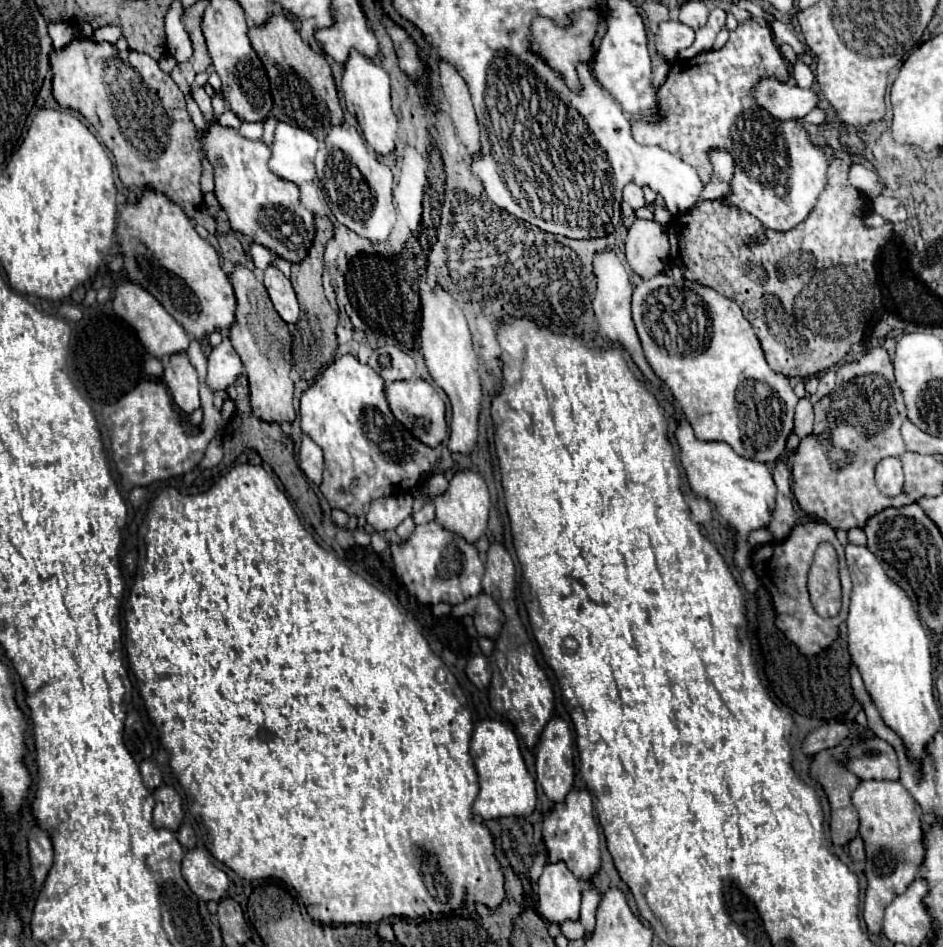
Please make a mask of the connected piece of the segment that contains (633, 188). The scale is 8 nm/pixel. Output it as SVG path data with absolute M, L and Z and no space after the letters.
M630 183L630 185L626 185L624 187L624 201L630 205L630 209L642 209L642 207L646 207L646 203L644 203L644 197L642 197L642 189L638 187L638 185L634 185L634 183Z

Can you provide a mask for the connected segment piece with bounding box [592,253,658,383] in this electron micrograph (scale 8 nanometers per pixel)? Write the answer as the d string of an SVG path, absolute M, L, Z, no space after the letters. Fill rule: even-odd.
M598 253L594 257L594 273L596 273L596 279L598 279L598 289L596 289L596 297L592 301L592 309L594 309L594 315L598 319L600 333L608 341L620 341L626 347L626 351L632 355L632 359L640 367L640 371L652 383L658 383L658 377L654 375L654 371L650 369L648 361L644 359L644 353L642 353L642 347L640 347L640 339L636 335L636 329L634 329L634 323L632 323L632 317L630 317L632 285L630 285L626 267L620 263L620 259L614 253Z

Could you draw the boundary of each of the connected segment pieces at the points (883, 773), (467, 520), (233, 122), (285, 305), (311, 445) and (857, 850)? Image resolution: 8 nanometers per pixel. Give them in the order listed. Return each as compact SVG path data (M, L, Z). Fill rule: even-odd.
M872 737L850 749L846 767L860 779L898 781L896 751L882 739Z
M476 471L454 473L454 477L448 483L448 489L442 495L434 497L434 505L436 505L436 521L442 527L446 527L448 531L462 535L468 543L476 543L480 539L480 535L484 533L486 523L488 523L490 495L488 495L488 487L486 487L482 475L478 475Z
M226 109L226 111L218 117L218 123L224 125L224 127L234 127L234 129L238 129L238 127L242 125L242 119L240 119L232 109Z
M268 267L264 271L264 285L268 289L268 295L272 299L274 309L286 323L296 323L298 319L298 301L296 293L290 285L290 279L284 277L278 269Z
M308 435L300 437L298 467L306 473L306 477L310 481L320 485L320 481L322 481L322 449Z
M856 837L856 839L852 839L852 841L850 841L850 845L848 845L848 851L850 851L850 857L852 857L854 861L862 861L862 859L866 857L866 853L864 853L864 841L862 841L862 837Z

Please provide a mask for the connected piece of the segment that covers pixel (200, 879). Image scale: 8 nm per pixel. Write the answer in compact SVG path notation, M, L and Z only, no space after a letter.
M190 849L182 861L182 875L190 889L204 901L220 901L228 889L228 877L216 869L204 849Z

